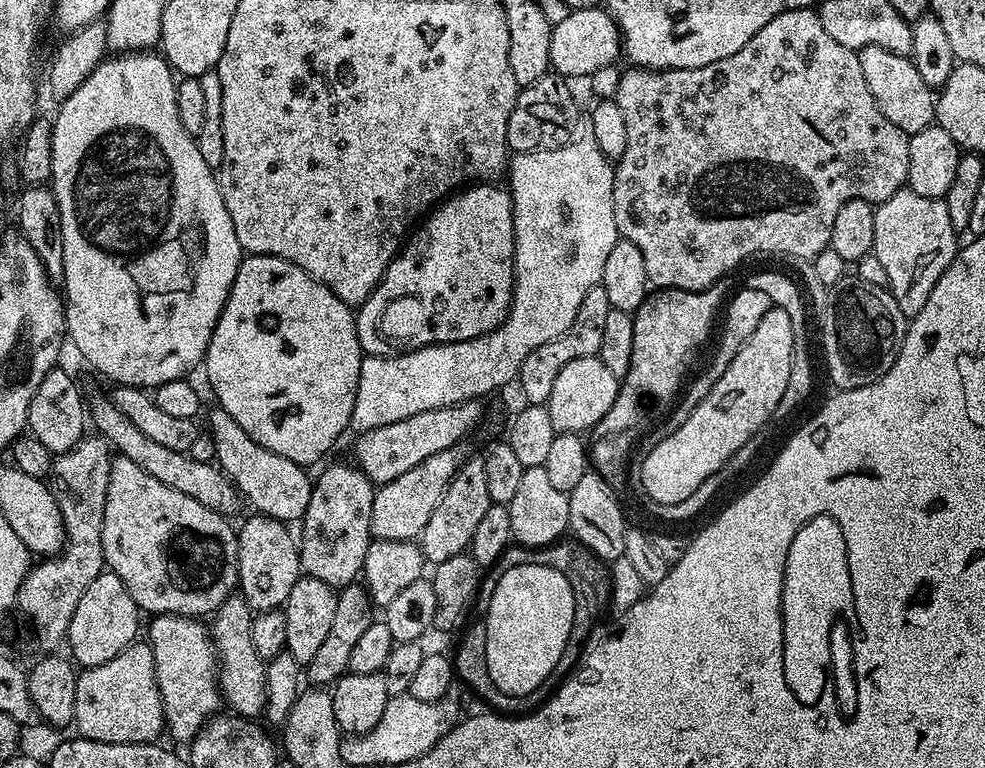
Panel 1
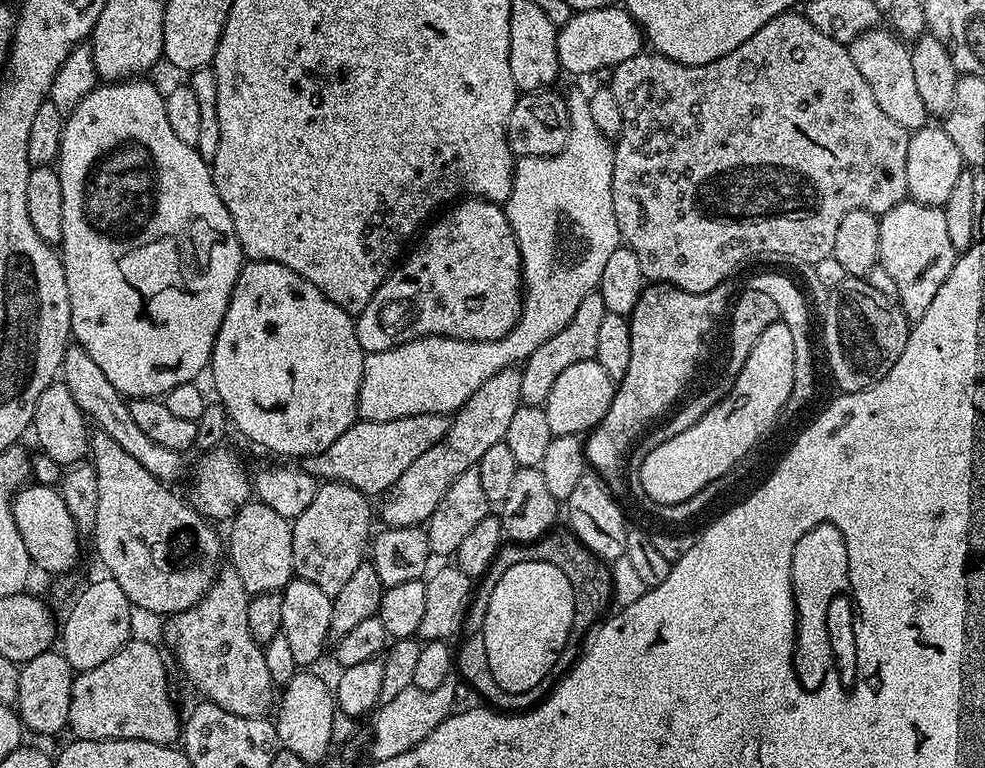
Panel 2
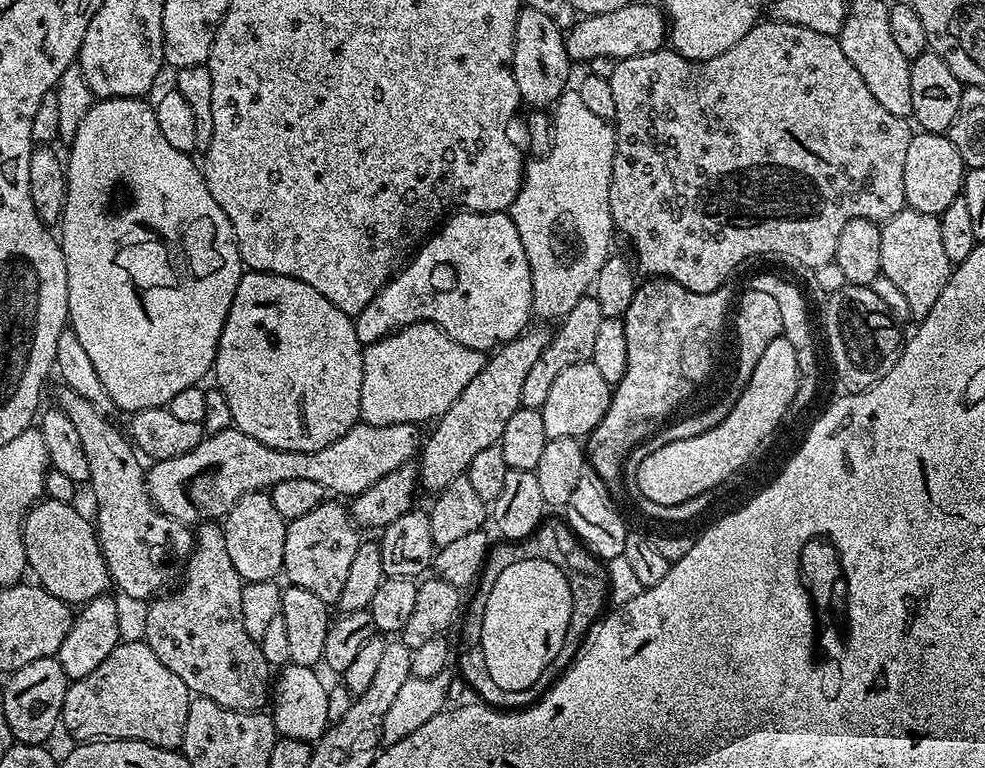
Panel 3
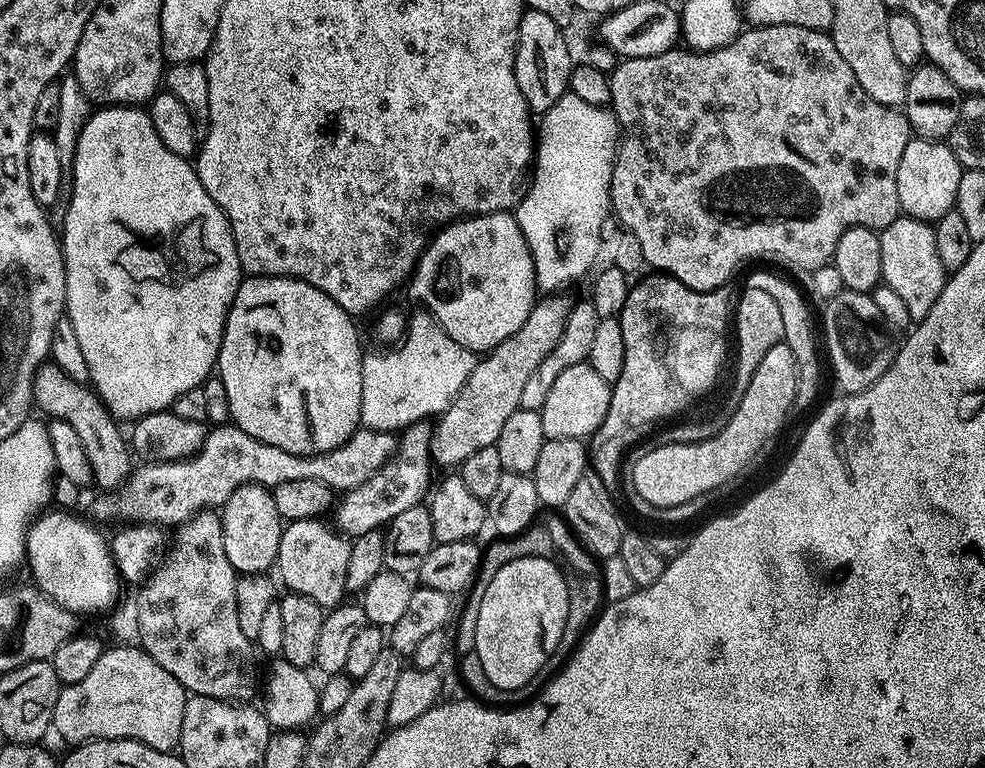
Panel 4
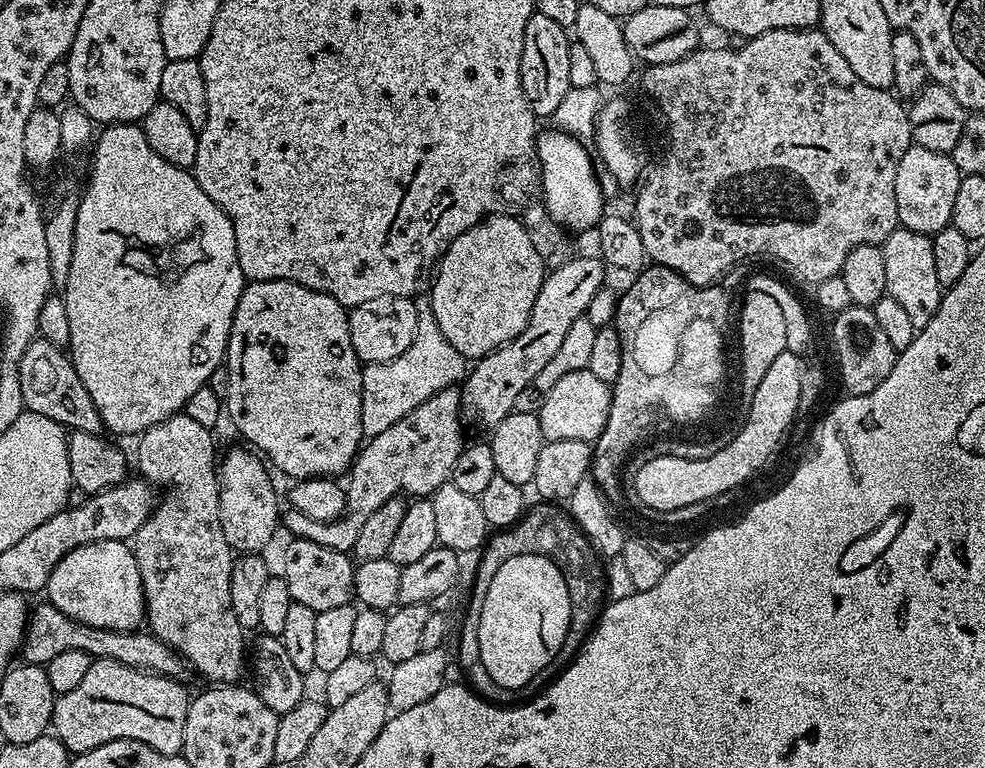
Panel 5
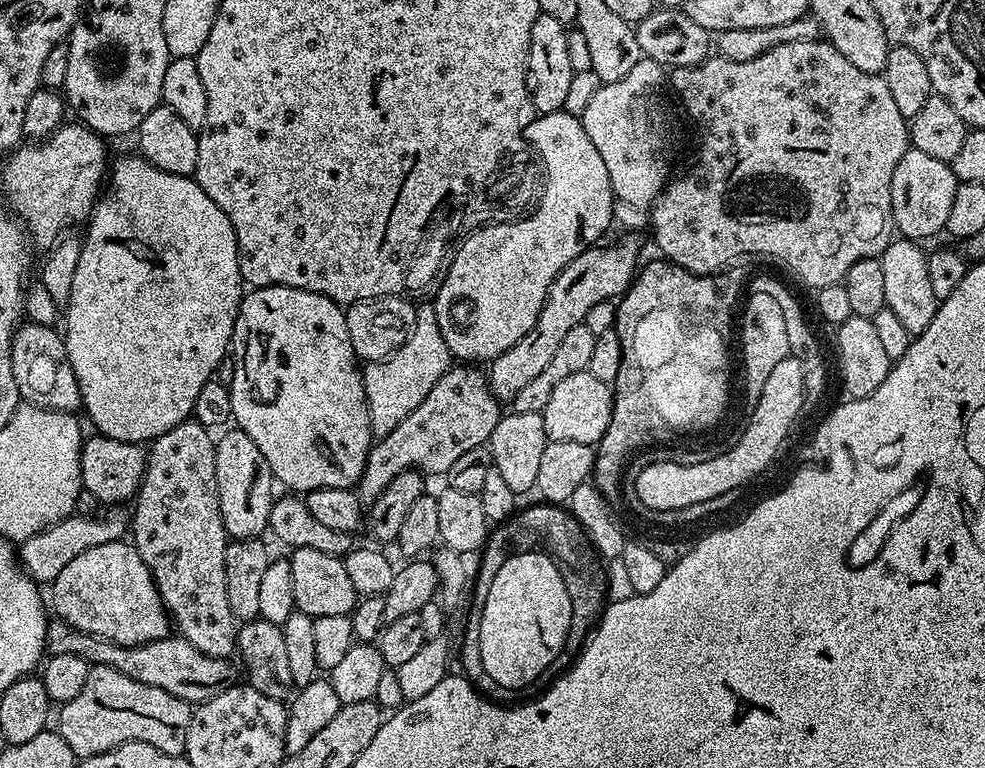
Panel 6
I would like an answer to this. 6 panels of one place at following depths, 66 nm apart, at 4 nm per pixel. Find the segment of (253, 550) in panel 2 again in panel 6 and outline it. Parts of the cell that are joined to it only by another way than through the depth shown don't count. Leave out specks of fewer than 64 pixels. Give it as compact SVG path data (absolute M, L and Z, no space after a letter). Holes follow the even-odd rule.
M235 426L221 431L216 440L216 489L222 522L232 540L250 540L267 529L274 499L272 484L272 471L258 446L254 446L254 438Z

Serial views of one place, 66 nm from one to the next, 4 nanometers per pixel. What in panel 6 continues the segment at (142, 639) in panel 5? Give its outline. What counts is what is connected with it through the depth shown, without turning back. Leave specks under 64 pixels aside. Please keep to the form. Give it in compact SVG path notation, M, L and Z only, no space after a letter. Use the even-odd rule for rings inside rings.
M56 618L48 625L44 646L48 656L74 654L90 666L94 664L110 666L110 670L118 670L118 674L134 678L134 682L146 682L146 686L158 686L158 690L166 690L166 694L174 694L174 698L182 698L193 706L214 698L222 690L232 687L238 680L231 659L202 654L196 646L190 646L190 642L186 642L178 634L169 634L161 640L138 646L118 646L114 642L103 640L101 636L70 628L65 620Z

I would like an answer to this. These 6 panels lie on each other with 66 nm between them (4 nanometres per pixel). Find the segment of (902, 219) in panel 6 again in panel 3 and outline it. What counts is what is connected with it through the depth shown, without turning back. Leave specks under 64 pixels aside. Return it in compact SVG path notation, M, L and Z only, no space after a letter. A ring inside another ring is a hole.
M917 131L906 150L906 168L902 174L905 205L922 214L940 217L950 202L961 199L965 171L962 154L958 154L954 142L950 142L947 135Z

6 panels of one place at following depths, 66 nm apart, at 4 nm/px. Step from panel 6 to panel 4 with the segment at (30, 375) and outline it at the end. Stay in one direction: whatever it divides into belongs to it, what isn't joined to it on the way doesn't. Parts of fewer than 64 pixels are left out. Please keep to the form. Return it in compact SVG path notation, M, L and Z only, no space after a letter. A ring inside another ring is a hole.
M45 362L33 374L30 387L32 403L37 409L40 407L45 412L43 413L45 417L61 420L69 426L74 426L84 447L84 453L92 466L95 483L97 485L100 483L99 487L104 490L120 487L128 479L134 467L134 460L130 455L130 444L125 433L124 436L120 433L121 425L116 417L110 415L108 407L100 401L95 391L87 383L70 378L70 374L66 374L57 364L51 362Z

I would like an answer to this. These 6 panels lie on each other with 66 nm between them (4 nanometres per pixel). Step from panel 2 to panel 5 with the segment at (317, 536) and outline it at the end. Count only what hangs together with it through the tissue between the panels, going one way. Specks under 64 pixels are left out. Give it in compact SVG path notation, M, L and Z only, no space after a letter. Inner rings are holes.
M292 538L287 542L289 544L284 552L282 575L290 590L293 604L310 606L310 610L318 613L353 603L356 569L353 557L349 553L330 550L326 546L318 546L318 542L309 540Z

